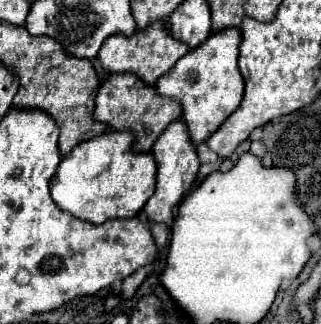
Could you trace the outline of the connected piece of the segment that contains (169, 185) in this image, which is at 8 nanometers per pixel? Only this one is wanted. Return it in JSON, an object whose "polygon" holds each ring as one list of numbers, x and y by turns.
{"polygon":[[178,118,178,122,172,122,168,126,168,130,164,130,164,134,160,134,160,138,156,140,156,146,152,146,152,156,158,164,156,190,144,206,144,214,150,224,170,226,174,222,174,208,182,202,184,194,190,190,190,186,198,174,198,168,200,168,200,160,196,156,196,146,190,142,188,128,186,128,184,120]]}

